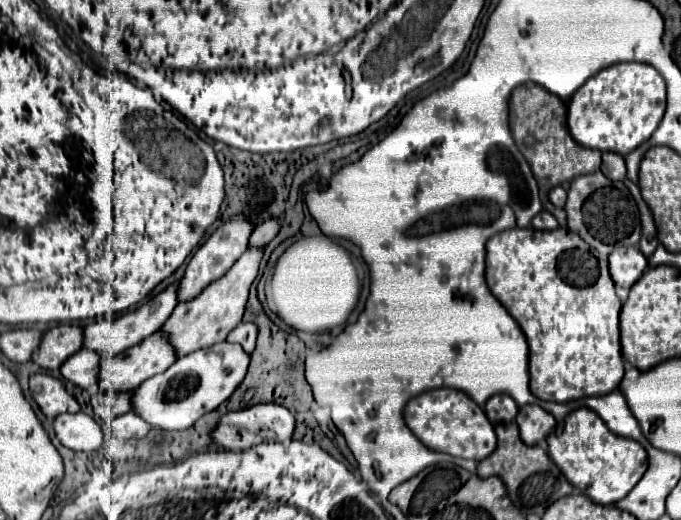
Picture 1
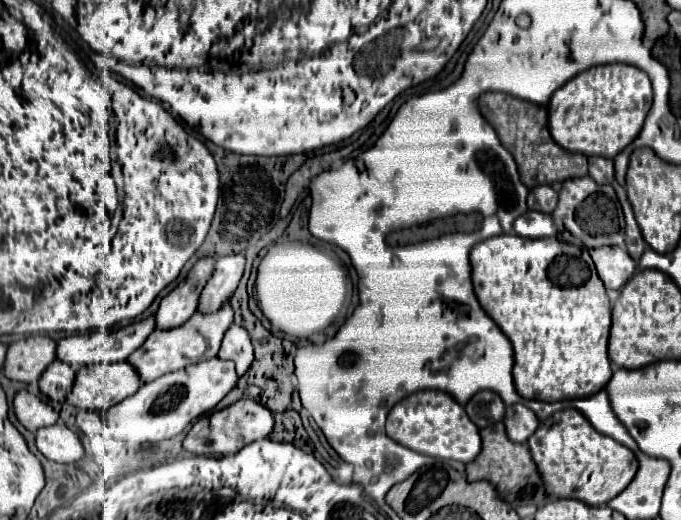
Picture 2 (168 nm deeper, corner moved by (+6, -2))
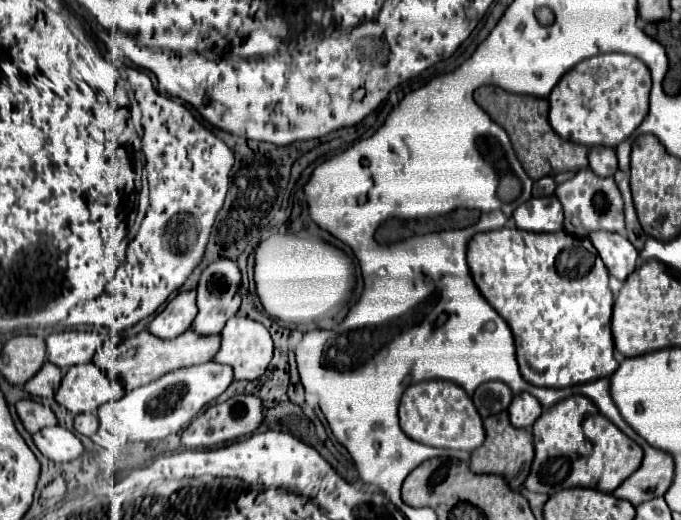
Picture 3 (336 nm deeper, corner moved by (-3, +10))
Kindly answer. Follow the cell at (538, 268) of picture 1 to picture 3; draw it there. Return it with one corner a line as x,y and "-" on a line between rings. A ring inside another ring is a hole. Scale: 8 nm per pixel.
519,228
479,232
467,246
467,264
477,290
509,324
515,336
517,364
529,384
565,388
607,378
615,372
617,360
613,356
611,336
613,292
609,288
609,272
587,238
575,238
563,230
551,234
525,232

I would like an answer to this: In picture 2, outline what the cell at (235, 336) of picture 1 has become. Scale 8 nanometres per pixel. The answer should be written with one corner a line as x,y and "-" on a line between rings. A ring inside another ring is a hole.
232,324
228,328
228,332
224,334
224,340
222,340
218,358
232,360
236,364
238,376
242,376
250,368
250,364
254,360
254,352
252,352
252,342
250,342
246,328
242,328
238,324

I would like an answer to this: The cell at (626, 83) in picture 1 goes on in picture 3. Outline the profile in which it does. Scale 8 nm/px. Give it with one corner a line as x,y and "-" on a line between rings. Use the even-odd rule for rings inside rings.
597,54
573,66
551,90
549,94
549,124
551,128
569,142
591,146
609,146
615,148
623,140
637,130
649,110
649,90
651,90
651,74
647,66
629,54

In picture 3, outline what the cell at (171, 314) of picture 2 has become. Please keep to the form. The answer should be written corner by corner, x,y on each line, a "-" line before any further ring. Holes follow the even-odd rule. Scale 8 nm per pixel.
195,290
181,292
167,304
161,314
153,318
153,322
149,324
149,332
161,340
173,340
191,326
195,314

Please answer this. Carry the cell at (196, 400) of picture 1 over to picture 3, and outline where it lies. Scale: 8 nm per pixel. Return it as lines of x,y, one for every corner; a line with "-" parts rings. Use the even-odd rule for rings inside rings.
217,362
173,370
147,386
135,388
125,396
103,404
97,412
99,428
105,428
107,432
117,436
125,436
131,442
163,440
169,434
185,428
211,400
221,396
231,382
233,370

